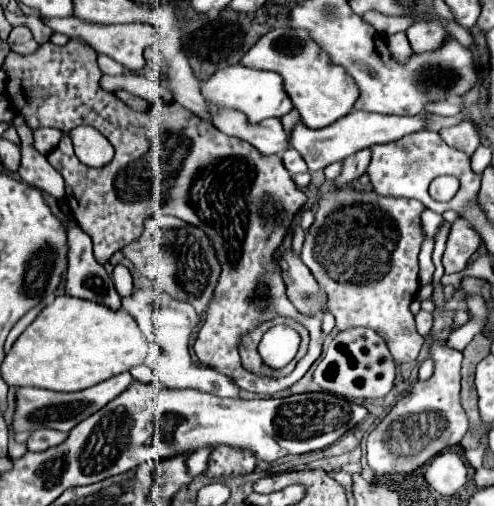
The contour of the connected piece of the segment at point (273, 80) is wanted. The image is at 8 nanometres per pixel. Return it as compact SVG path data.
M242 64L222 68L222 72L210 76L206 82L202 82L202 94L206 100L214 100L214 104L222 104L226 108L236 108L244 112L252 124L262 122L266 118L280 118L294 108L290 96L284 90L282 76L278 76L276 72L256 70Z

